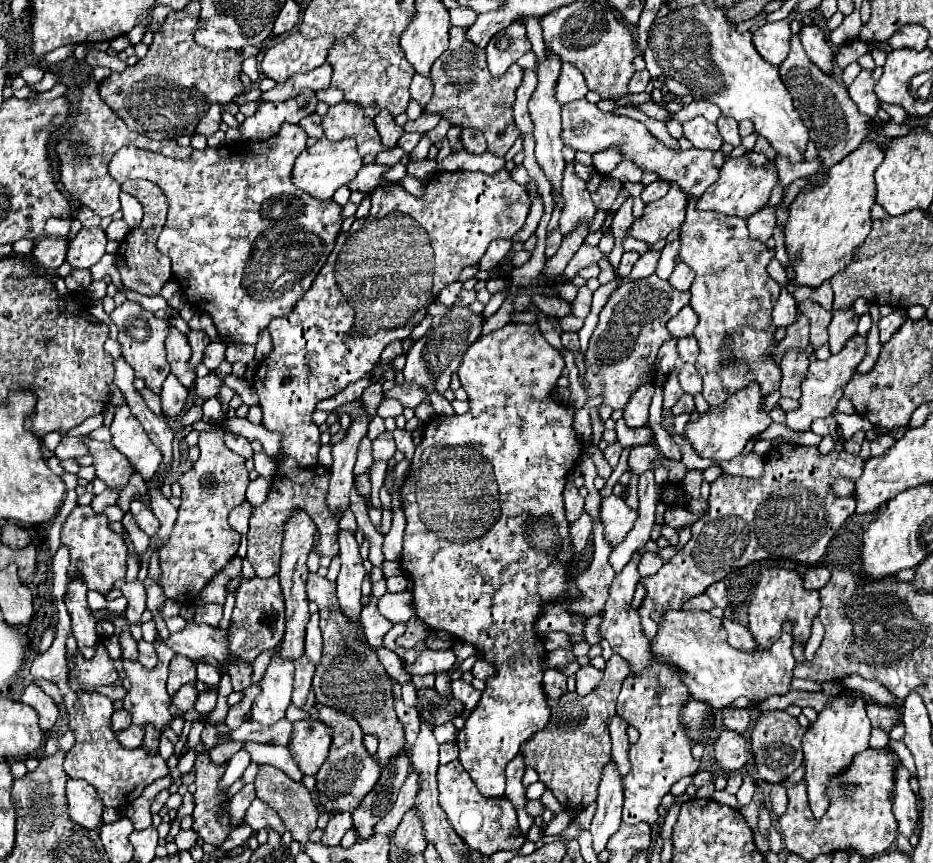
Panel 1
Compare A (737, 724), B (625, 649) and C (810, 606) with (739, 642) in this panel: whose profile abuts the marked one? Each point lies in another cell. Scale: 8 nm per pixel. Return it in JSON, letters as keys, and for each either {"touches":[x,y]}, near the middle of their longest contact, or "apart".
{"A":"apart","B":"apart","C":{"touches":[752,636]}}

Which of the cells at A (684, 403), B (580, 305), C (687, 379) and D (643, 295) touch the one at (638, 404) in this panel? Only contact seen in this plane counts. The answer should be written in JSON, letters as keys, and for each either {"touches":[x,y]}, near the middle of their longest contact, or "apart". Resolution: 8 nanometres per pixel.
{"A":"apart","B":"apart","C":"apart","D":{"touches":[636,391]}}

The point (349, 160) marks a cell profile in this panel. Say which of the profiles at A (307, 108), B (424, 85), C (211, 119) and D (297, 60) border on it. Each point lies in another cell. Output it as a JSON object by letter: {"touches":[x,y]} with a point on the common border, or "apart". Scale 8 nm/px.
{"A":"apart","B":"apart","C":"apart","D":"apart"}

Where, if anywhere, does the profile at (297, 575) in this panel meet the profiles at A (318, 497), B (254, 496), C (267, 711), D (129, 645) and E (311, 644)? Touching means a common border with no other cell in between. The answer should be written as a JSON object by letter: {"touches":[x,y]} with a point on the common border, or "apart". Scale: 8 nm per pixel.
{"A":{"touches":[283,534]},"B":"apart","C":{"touches":[282,655]},"D":"apart","E":{"touches":[305,633]}}

